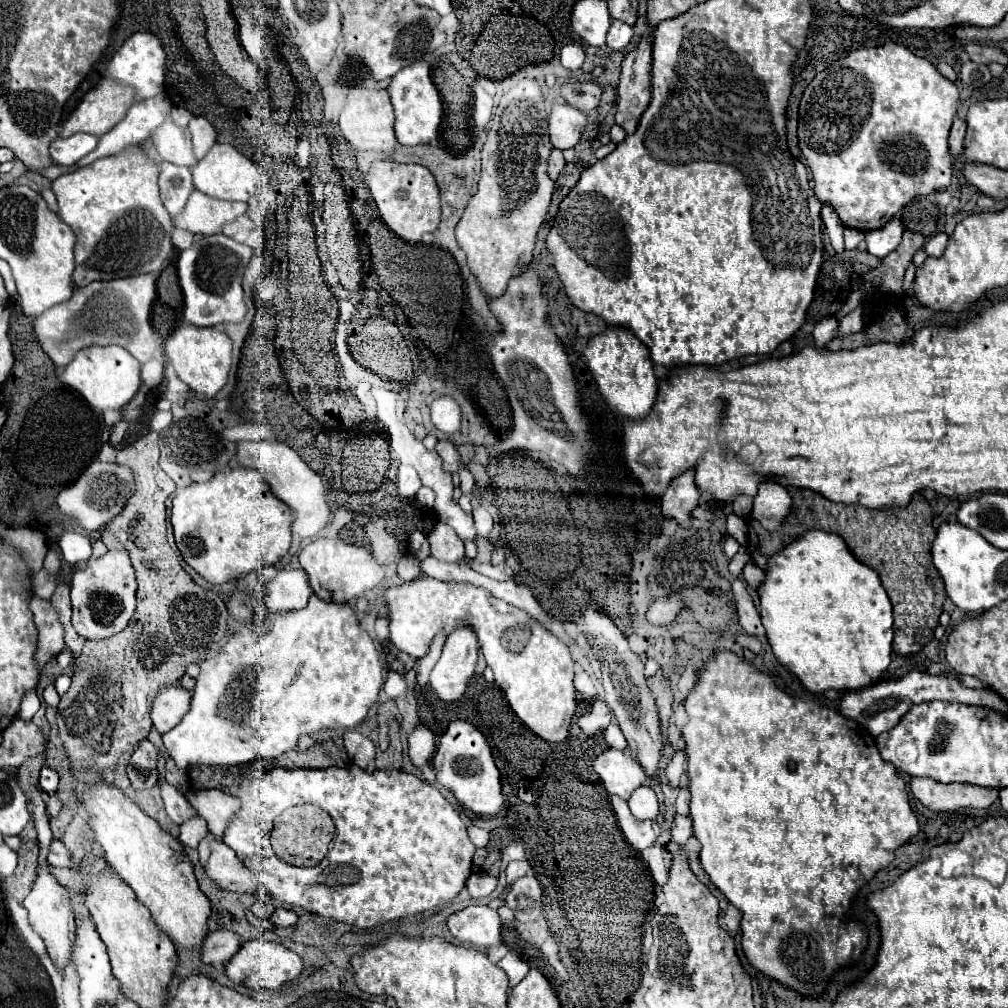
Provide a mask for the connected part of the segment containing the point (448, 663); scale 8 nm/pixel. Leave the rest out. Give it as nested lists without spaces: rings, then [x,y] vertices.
[[[467,625],[457,627],[443,647],[443,655],[431,671],[429,683],[443,701],[457,701],[475,671],[479,655],[477,633]]]

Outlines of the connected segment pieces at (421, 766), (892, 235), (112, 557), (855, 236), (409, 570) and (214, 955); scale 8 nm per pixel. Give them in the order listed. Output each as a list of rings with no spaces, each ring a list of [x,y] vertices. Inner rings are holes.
[[[417,727],[409,737],[409,757],[413,765],[423,773],[427,783],[435,783],[435,771],[429,765],[429,759],[435,751],[435,737],[427,727]]]
[[[893,217],[881,229],[873,229],[865,233],[867,251],[875,257],[889,255],[901,243],[901,233],[903,233],[903,223],[899,221],[899,217]]]
[[[111,549],[99,559],[89,559],[87,565],[75,571],[71,581],[71,605],[73,605],[73,627],[85,639],[105,639],[127,627],[135,613],[135,569],[125,549]]]
[[[845,227],[845,249],[855,249],[863,241],[863,231]]]
[[[405,555],[405,557],[399,561],[397,573],[399,573],[399,577],[405,579],[405,581],[413,581],[413,579],[417,579],[419,573],[421,573],[419,559],[413,557],[413,555]]]
[[[217,929],[207,935],[201,949],[203,963],[229,963],[229,959],[241,949],[241,937],[235,931]]]

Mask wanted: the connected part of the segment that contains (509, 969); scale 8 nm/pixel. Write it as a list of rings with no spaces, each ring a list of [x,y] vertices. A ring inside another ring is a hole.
[[[509,951],[507,957],[503,957],[499,963],[497,963],[499,969],[503,969],[509,977],[509,987],[515,987],[527,973],[529,973],[529,965],[521,959],[521,955],[517,951]]]

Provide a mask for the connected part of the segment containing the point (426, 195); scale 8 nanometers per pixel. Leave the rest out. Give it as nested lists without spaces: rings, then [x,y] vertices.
[[[397,165],[387,173],[387,181],[371,181],[371,195],[377,195],[377,209],[387,227],[391,227],[401,239],[419,243],[421,235],[433,233],[439,227],[441,217],[441,191],[435,177],[423,165]]]

